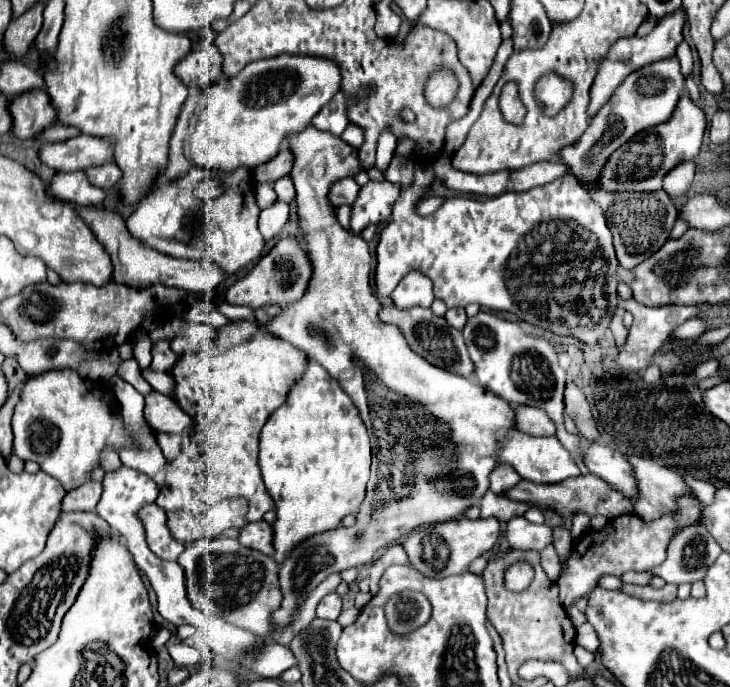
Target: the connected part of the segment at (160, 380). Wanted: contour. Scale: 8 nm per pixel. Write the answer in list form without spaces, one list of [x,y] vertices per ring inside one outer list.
[[[141,369],[141,373],[145,375],[145,379],[151,381],[151,387],[153,387],[155,391],[161,391],[163,395],[169,395],[169,393],[171,393],[171,387],[173,387],[173,385],[169,385],[169,375],[165,375],[165,373],[155,373],[153,369]]]

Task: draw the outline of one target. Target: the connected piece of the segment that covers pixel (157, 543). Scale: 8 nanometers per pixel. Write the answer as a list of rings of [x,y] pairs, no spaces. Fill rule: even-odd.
[[[151,503],[139,511],[139,519],[143,521],[149,549],[163,561],[177,561],[177,557],[183,553],[185,547],[169,533],[165,525],[165,519],[167,519],[165,511],[155,503]]]

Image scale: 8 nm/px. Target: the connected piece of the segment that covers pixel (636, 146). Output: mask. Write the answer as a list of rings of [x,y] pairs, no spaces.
[[[681,97],[675,113],[663,125],[655,125],[637,133],[631,141],[619,147],[607,161],[601,177],[613,191],[659,191],[663,177],[679,163],[691,161],[699,155],[703,135],[705,135],[705,115],[689,99]]]

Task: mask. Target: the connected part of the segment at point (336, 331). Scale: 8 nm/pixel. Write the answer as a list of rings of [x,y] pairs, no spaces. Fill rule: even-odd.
[[[309,125],[303,133],[291,133],[285,145],[295,153],[295,165],[291,169],[291,181],[295,185],[295,202],[299,207],[299,219],[305,239],[305,249],[313,263],[313,277],[309,283],[307,293],[301,301],[283,307],[283,315],[275,317],[271,323],[263,325],[269,333],[289,341],[291,345],[299,347],[307,353],[309,359],[319,361],[323,369],[331,377],[339,381],[345,393],[351,397],[355,407],[359,409],[359,417],[367,425],[373,449],[373,465],[371,465],[371,479],[367,485],[367,497],[361,503],[357,513],[357,523],[353,527],[337,527],[335,531],[319,533],[303,541],[291,557],[279,569],[279,585],[283,593],[281,607],[271,615],[271,629],[279,631],[297,613],[299,603],[307,599],[307,595],[331,573],[341,573],[351,567],[359,567],[371,563],[373,553],[385,547],[391,541],[411,533],[415,527],[425,523],[447,521],[453,517],[463,515],[471,505],[475,505],[483,493],[489,489],[489,473],[497,461],[513,465],[513,469],[527,481],[533,483],[559,483],[567,477],[577,477],[579,467],[571,459],[571,453],[559,443],[557,437],[533,437],[515,429],[514,409],[495,393],[483,389],[477,381],[465,379],[461,375],[447,373],[423,357],[413,353],[399,329],[379,321],[381,303],[373,295],[369,285],[369,271],[371,271],[371,253],[369,243],[361,237],[355,237],[351,231],[345,231],[337,219],[335,209],[327,201],[327,191],[331,183],[343,177],[353,177],[361,165],[357,161],[357,151],[347,145],[343,139],[323,133]],[[395,463],[403,467],[407,495],[395,499]]]

